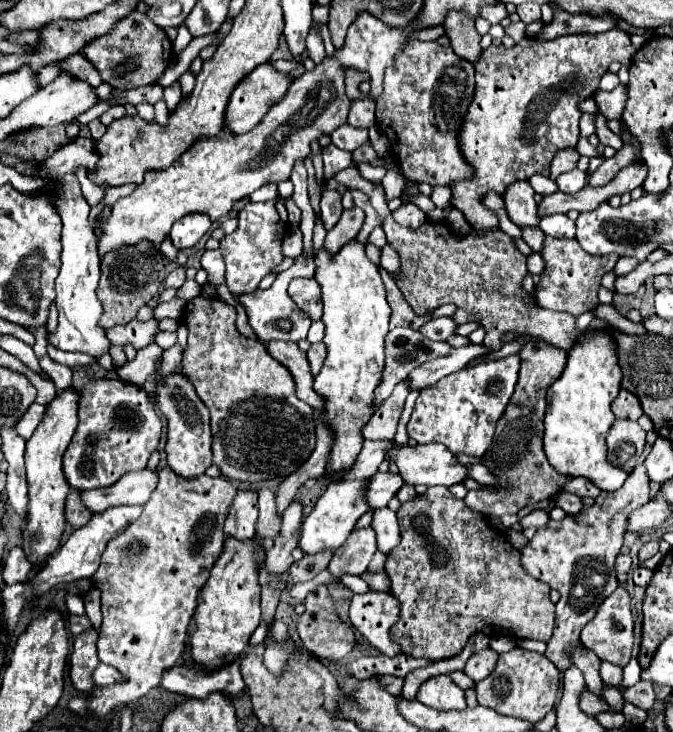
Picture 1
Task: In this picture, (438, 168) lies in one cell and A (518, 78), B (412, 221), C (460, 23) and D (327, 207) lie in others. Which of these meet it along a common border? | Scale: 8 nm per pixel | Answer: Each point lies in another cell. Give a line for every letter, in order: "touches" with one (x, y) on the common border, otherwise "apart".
A: touches (459, 130)
B: apart
C: touches (460, 56)
D: apart

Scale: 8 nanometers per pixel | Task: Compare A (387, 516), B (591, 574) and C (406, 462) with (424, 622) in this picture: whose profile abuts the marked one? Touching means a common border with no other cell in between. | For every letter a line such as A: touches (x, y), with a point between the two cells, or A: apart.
A: touches (400, 533)
B: touches (530, 574)
C: touches (439, 485)

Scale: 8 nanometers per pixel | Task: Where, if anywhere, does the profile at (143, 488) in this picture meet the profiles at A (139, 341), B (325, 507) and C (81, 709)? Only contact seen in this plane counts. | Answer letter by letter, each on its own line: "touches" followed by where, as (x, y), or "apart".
A: apart
B: apart
C: touches (153, 490)

